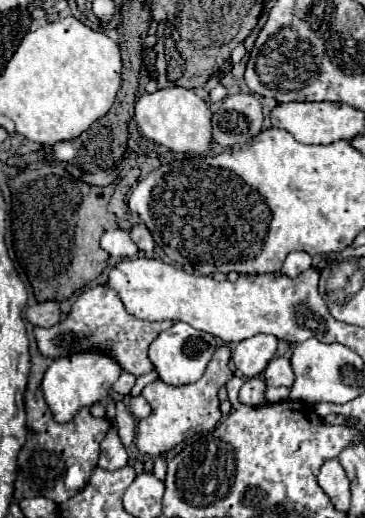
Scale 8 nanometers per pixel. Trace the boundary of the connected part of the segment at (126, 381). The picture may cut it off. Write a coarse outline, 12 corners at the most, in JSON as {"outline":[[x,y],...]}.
{"outline":[[121,372],[113,384],[119,396],[127,396],[135,386],[135,376]]}

